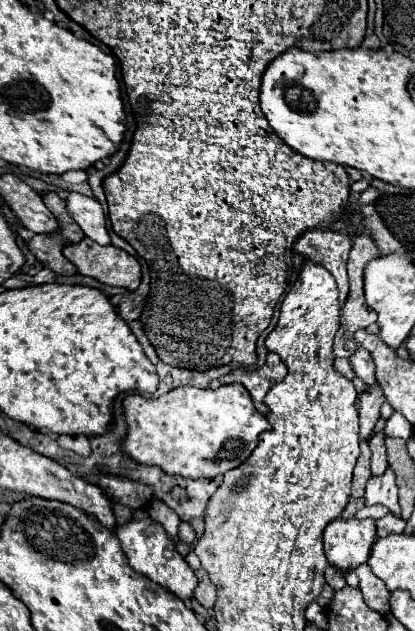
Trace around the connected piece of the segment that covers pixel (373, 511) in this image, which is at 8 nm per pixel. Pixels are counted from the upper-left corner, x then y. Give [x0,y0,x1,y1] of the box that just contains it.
[356,505,386,519]

